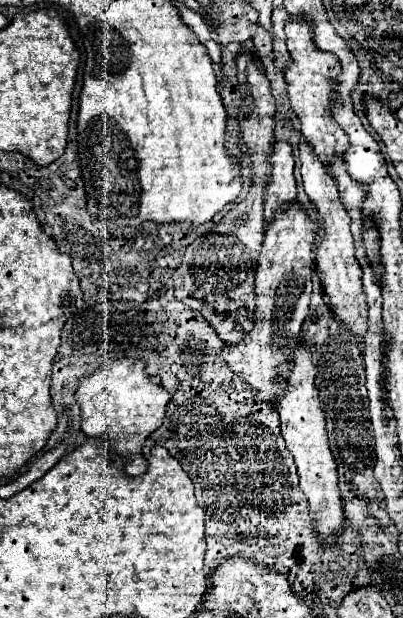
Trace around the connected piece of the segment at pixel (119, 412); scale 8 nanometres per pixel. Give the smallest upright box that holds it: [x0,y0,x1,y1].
[76,359,172,471]

